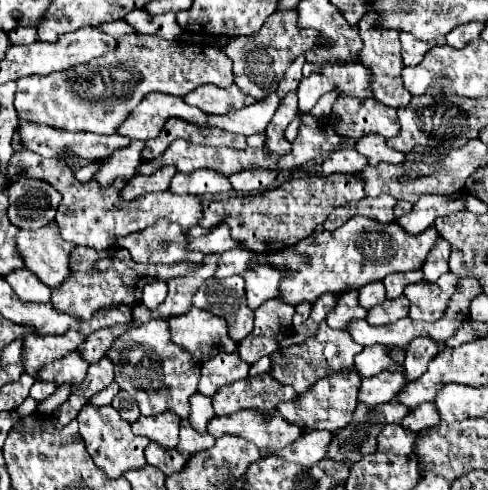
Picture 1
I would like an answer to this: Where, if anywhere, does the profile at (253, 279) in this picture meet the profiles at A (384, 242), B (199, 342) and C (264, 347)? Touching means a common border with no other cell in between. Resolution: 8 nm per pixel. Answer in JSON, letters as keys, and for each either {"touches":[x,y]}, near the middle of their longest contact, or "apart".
{"A":{"touches":[280,277]},"B":"apart","C":{"touches":[265,301]}}

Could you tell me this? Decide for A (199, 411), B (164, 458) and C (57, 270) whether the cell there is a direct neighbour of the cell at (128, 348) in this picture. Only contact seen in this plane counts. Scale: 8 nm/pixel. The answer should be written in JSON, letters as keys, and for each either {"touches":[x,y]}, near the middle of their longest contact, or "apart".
{"A":{"touches":[189,404]},"B":"apart","C":"apart"}

